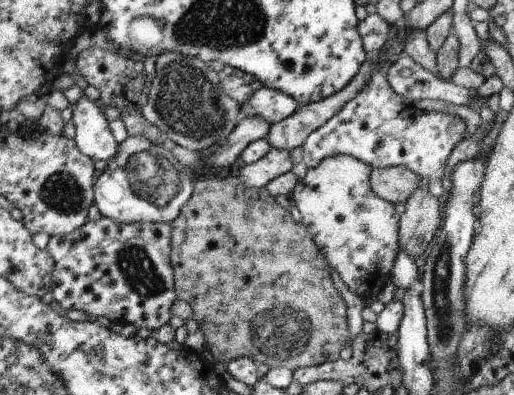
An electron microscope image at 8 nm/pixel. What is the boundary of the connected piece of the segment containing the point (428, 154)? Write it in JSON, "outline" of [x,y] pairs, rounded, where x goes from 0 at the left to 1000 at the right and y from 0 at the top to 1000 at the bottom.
{"outline":[[[761,63],[759,73],[757,101],[733,132],[747,142],[747,152],[728,175],[722,203],[648,299],[601,339],[588,365],[588,410],[603,428],[630,400],[663,387],[712,410],[726,428],[784,418],[827,456],[839,494],[856,499],[866,484],[858,448],[870,403],[881,375],[905,349],[905,311],[887,289],[823,286],[805,261],[780,266],[782,243],[761,223],[751,195],[757,170],[784,134],[784,116],[774,106],[774,66]]]}

